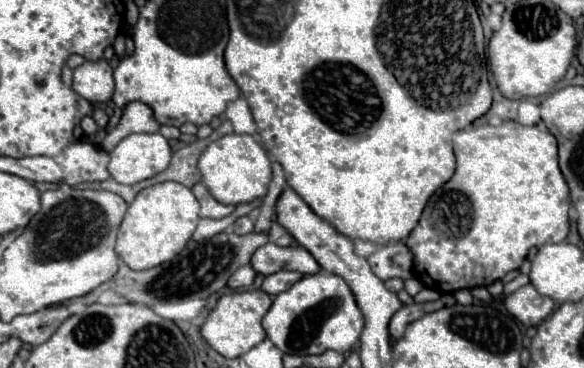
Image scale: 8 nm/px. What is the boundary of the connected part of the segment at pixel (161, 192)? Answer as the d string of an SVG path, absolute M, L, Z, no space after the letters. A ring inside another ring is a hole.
M164 181L142 189L136 195L136 199L128 205L124 221L118 229L118 241L116 241L118 257L130 269L136 271L152 269L170 261L186 247L192 233L196 231L196 225L200 221L198 211L200 211L198 199L182 183Z

